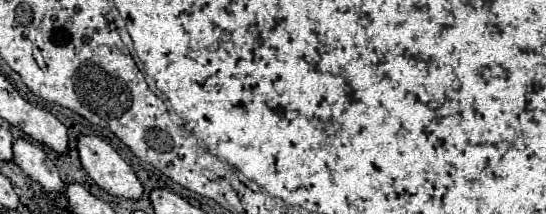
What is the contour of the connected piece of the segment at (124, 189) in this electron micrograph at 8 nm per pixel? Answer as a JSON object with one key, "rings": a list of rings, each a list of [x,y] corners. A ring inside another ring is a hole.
{"rings":[[[81,135],[77,139],[77,151],[83,169],[101,189],[117,197],[141,197],[143,185],[135,177],[135,171],[105,139],[95,135]]]}

